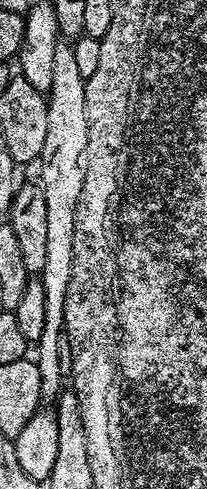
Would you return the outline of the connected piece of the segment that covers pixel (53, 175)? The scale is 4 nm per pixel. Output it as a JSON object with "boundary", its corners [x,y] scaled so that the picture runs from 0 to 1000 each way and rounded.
{"boundary":[[[280,80],[266,94],[266,127],[246,157],[246,184],[227,192],[237,215],[227,217],[227,290],[208,290],[193,337],[198,354],[179,362],[188,382],[213,393],[213,413],[227,419],[227,489],[222,489],[222,542],[188,558],[198,583],[222,603],[222,665],[208,667],[208,683],[169,703],[179,728],[169,740],[188,748],[193,806],[203,820],[256,822],[304,798],[304,753],[295,748],[295,720],[304,728],[304,681],[314,665],[314,618],[324,585],[343,573],[343,544],[357,540],[357,483],[362,438],[372,436],[382,405],[396,401],[411,350],[430,329],[430,284],[420,282],[420,192],[411,190],[411,162],[382,145],[362,121],[353,90],[329,80]]]}

